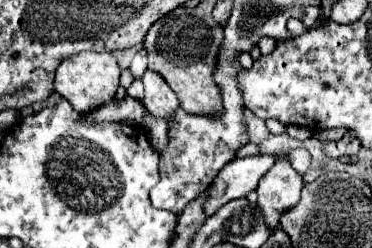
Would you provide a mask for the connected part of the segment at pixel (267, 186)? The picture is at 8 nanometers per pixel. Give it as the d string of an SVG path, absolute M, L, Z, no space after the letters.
M275 154L273 168L261 178L257 186L257 206L261 206L265 214L265 222L269 226L279 224L281 212L289 210L299 202L303 188L303 178L297 174L289 162L287 154Z

